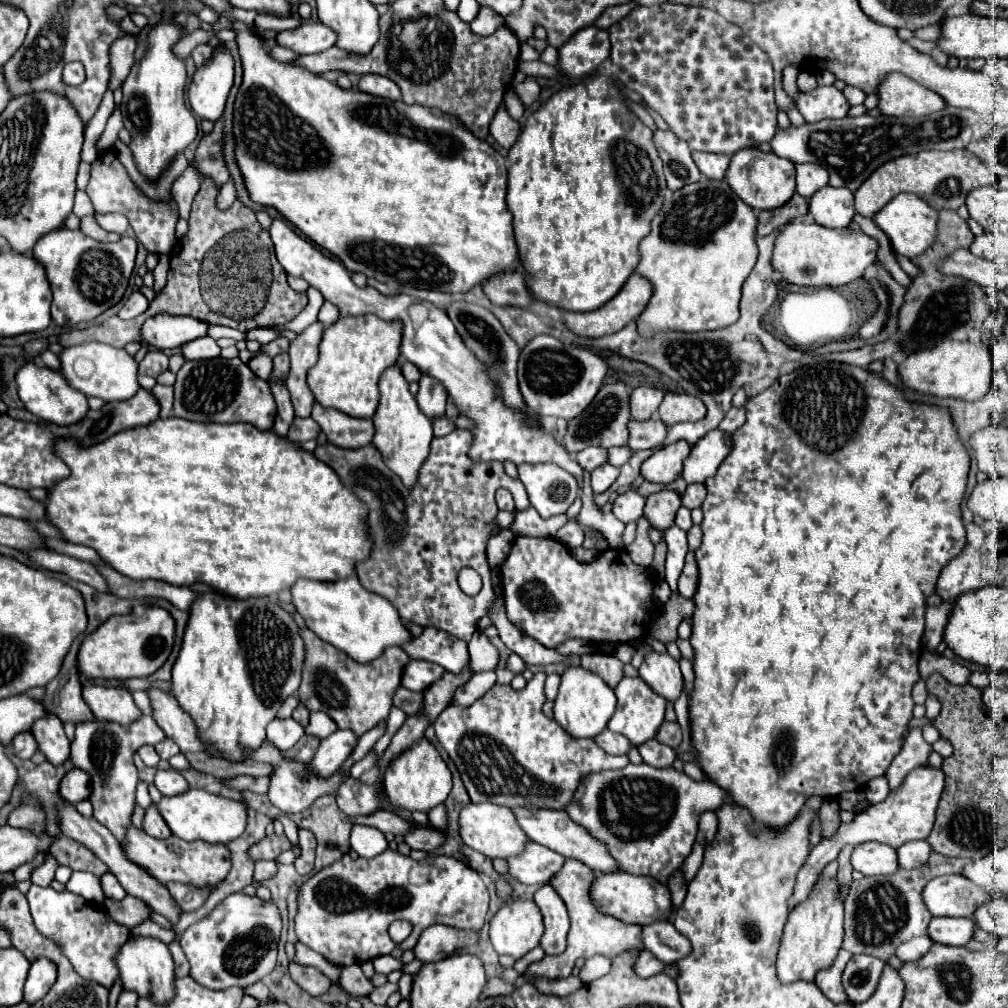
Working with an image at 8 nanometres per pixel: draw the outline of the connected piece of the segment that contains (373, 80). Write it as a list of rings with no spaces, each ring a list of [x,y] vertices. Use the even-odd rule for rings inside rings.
[[[362,75],[358,81],[358,89],[370,95],[392,99],[392,101],[398,101],[402,97],[396,83],[392,83],[392,79],[382,75]]]

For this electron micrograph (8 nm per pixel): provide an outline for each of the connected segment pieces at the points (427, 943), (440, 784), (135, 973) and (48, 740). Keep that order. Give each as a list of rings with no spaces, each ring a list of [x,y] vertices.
[[[432,925],[422,931],[422,935],[414,947],[414,955],[422,963],[440,961],[444,957],[450,957],[456,949],[476,943],[476,939],[478,939],[476,931],[472,931],[472,933],[454,931],[452,927],[446,927],[446,925]]]
[[[422,737],[420,741],[410,745],[396,759],[392,759],[392,763],[388,765],[388,769],[384,773],[382,783],[384,783],[384,789],[388,791],[390,803],[394,807],[402,807],[408,811],[430,811],[432,807],[444,803],[444,799],[448,797],[448,793],[452,789],[450,769],[442,761],[436,747],[426,737]]]
[[[138,937],[138,939],[128,939],[120,953],[116,955],[116,963],[120,969],[120,977],[124,983],[126,991],[138,993],[138,997],[146,997],[158,1005],[168,1005],[174,997],[174,959],[168,951],[168,945],[164,945],[158,939],[148,939],[148,937]]]
[[[56,715],[38,719],[32,725],[32,735],[36,739],[38,751],[44,753],[46,761],[52,763],[54,767],[64,765],[70,759],[70,741]]]

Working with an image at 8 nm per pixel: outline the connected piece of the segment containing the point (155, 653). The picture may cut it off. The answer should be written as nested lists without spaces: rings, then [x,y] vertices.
[[[148,607],[142,615],[120,615],[104,621],[84,639],[78,651],[78,667],[86,679],[130,679],[148,677],[164,665],[172,653],[176,623],[162,607]]]

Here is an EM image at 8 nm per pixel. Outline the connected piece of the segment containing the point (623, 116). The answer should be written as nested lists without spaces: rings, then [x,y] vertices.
[[[590,75],[588,79],[584,79],[576,85],[564,87],[560,93],[556,93],[548,101],[544,101],[538,111],[528,115],[526,125],[524,125],[518,141],[508,151],[508,163],[510,165],[508,165],[508,197],[506,197],[506,203],[508,203],[508,209],[512,213],[512,227],[514,227],[514,239],[518,245],[520,265],[526,273],[530,273],[526,283],[530,287],[530,293],[536,297],[534,301],[544,301],[544,303],[550,303],[550,305],[564,309],[564,311],[582,311],[584,313],[584,311],[600,309],[612,297],[618,295],[618,291],[624,287],[628,277],[634,273],[634,269],[640,261],[638,245],[650,233],[650,223],[662,207],[666,181],[664,181],[662,161],[658,157],[658,149],[652,143],[652,131],[636,115],[632,115],[632,111],[626,107],[624,95],[616,87],[616,81],[612,77]]]

